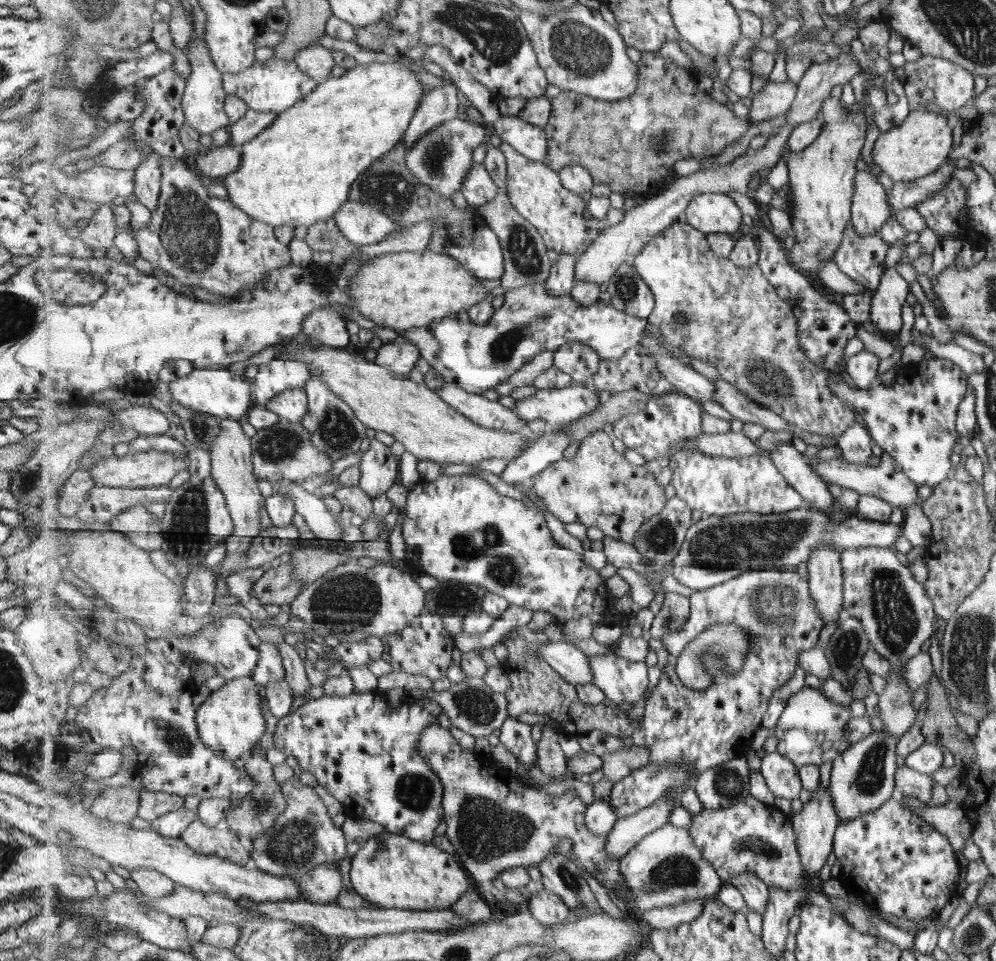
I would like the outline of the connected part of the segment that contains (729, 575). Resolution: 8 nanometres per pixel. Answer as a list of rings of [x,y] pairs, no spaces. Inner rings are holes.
[[[807,504],[786,513],[733,513],[725,516],[705,516],[687,530],[681,552],[673,558],[672,577],[692,592],[725,583],[747,572],[770,570],[783,565],[797,567],[810,560],[811,553],[823,545],[835,545],[841,552],[849,548],[889,548],[902,534],[901,526],[880,523],[855,516],[843,524],[831,522],[827,513],[811,509]]]

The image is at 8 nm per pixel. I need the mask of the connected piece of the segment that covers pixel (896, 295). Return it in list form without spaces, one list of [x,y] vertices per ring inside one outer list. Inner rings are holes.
[[[887,268],[882,283],[875,290],[871,302],[871,321],[879,335],[895,335],[901,328],[901,306],[907,296],[907,282],[895,271]]]

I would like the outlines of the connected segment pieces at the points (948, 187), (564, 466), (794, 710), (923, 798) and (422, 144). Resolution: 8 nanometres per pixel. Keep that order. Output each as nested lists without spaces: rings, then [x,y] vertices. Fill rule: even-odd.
[[[949,177],[943,189],[937,189],[915,208],[925,228],[935,233],[939,241],[955,238],[963,247],[965,242],[975,243],[980,238],[975,235],[970,209],[966,206],[966,188],[955,178]]]
[[[601,429],[582,440],[573,459],[553,463],[533,476],[530,484],[538,500],[565,525],[581,522],[589,528],[596,526],[606,536],[632,545],[643,523],[658,515],[669,500],[657,476],[651,470],[648,473],[645,465],[636,466],[625,460]]]
[[[804,686],[799,692],[789,698],[775,726],[774,732],[777,738],[779,738],[778,751],[783,756],[791,759],[799,769],[807,765],[821,766],[822,762],[834,763],[837,756],[849,750],[854,744],[853,741],[849,741],[845,737],[847,726],[849,726],[852,719],[853,716],[851,716],[850,710],[846,710],[841,705],[837,705],[831,698],[827,699],[821,690]]]
[[[905,764],[898,767],[894,784],[896,795],[903,794],[924,803],[928,803],[928,800],[931,798],[933,784],[931,777],[915,772],[915,770],[907,767]]]
[[[460,116],[420,138],[420,142],[406,153],[406,166],[423,184],[450,198],[453,192],[462,192],[463,183],[473,168],[473,152],[487,140],[489,133],[490,127],[484,123]]]

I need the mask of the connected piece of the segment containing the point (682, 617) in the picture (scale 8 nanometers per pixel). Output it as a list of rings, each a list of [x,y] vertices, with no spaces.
[[[677,592],[665,593],[662,609],[655,616],[650,634],[653,639],[663,639],[669,634],[682,632],[691,616],[691,604],[687,596]]]

